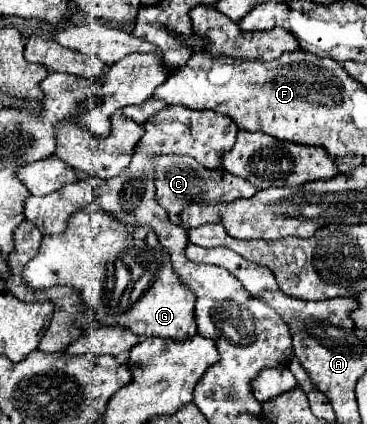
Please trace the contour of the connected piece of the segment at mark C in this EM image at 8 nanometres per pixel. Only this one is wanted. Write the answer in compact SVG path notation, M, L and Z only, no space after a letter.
M164 155L156 161L156 201L166 209L172 223L180 223L180 213L190 203L230 203L242 197L252 197L258 189L248 183L246 179L240 179L236 175L228 175L224 169L206 169L200 163L196 163L192 157L182 155Z

